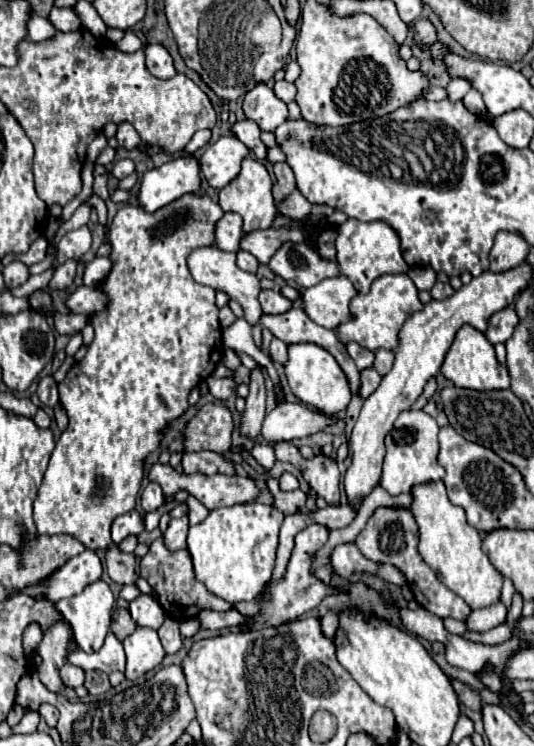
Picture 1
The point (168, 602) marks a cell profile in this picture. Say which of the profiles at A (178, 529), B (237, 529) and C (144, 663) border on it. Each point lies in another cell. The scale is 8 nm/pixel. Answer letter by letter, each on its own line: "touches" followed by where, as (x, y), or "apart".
A: touches (170, 550)
B: touches (202, 582)
C: apart

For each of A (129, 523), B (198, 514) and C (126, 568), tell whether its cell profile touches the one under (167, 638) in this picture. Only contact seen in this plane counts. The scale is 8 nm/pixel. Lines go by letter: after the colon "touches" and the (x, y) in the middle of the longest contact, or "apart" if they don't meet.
A: apart
B: apart
C: apart

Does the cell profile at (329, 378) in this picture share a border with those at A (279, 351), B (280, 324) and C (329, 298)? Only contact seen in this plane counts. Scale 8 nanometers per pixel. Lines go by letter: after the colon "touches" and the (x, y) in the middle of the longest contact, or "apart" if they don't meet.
A: touches (287, 355)
B: touches (333, 358)
C: apart

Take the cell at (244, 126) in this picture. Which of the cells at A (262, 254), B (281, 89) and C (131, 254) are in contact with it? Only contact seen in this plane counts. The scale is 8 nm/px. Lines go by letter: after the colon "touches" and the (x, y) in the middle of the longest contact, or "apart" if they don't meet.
A: apart
B: apart
C: apart

